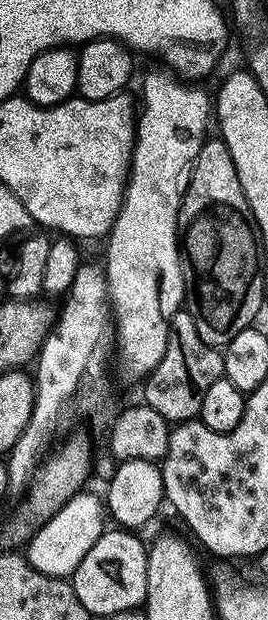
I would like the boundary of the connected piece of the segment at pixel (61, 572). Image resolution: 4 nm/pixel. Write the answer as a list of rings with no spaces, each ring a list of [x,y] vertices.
[[[83,491],[68,501],[27,542],[24,549],[24,556],[27,557],[32,567],[41,574],[52,575],[63,579],[71,578],[76,567],[80,565],[80,560],[84,559],[84,555],[88,553],[92,544],[96,543],[96,539],[105,532],[106,508],[103,498],[90,493],[91,491]]]

